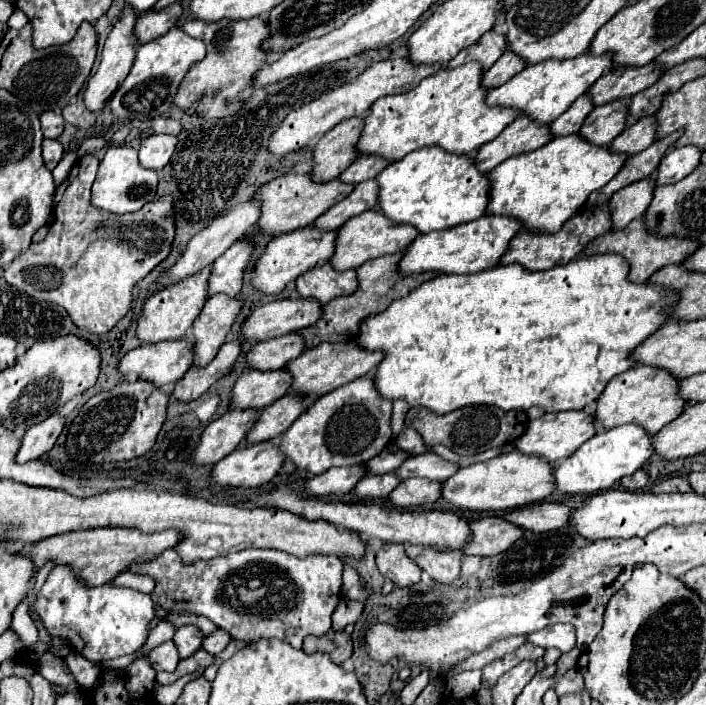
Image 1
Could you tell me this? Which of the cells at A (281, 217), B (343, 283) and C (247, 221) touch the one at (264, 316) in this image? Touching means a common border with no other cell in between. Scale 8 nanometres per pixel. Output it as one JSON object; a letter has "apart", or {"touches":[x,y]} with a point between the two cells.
{"A":"apart","B":{"touches":[309,298]},"C":"apart"}

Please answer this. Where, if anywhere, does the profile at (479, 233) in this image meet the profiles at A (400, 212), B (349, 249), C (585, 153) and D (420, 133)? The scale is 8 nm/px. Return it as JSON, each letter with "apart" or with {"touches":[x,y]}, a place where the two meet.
{"A":{"touches":[453,226]},"B":{"touches":[412,241]},"C":{"touches":[503,216]},"D":"apart"}

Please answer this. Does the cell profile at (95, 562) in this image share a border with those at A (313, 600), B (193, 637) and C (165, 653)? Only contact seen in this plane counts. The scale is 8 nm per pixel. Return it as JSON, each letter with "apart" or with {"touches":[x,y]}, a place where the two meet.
{"A":{"touches":[151,559]},"B":"apart","C":"apart"}

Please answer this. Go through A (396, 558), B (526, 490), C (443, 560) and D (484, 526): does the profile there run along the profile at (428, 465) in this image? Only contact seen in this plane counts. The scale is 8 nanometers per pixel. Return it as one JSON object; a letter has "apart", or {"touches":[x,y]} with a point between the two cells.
{"A":"apart","B":{"touches":[453,474]},"C":"apart","D":"apart"}

